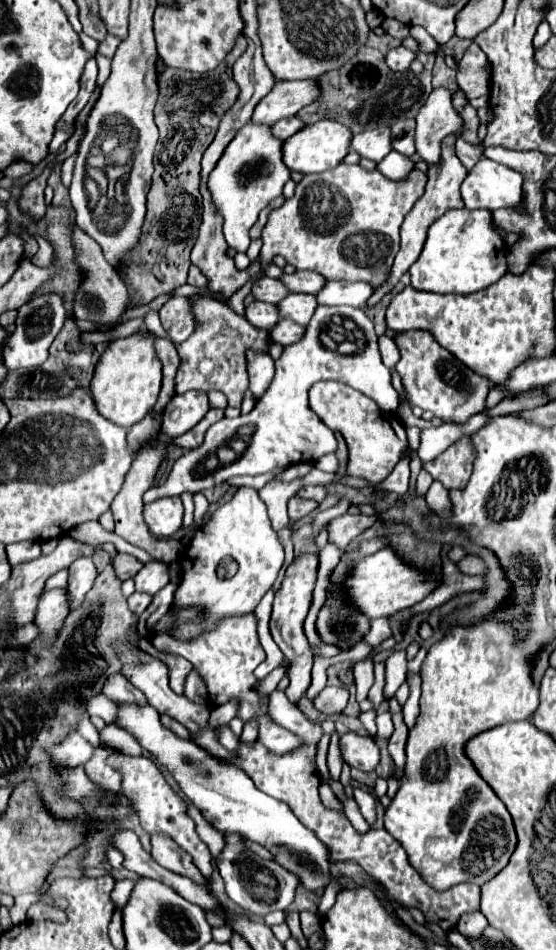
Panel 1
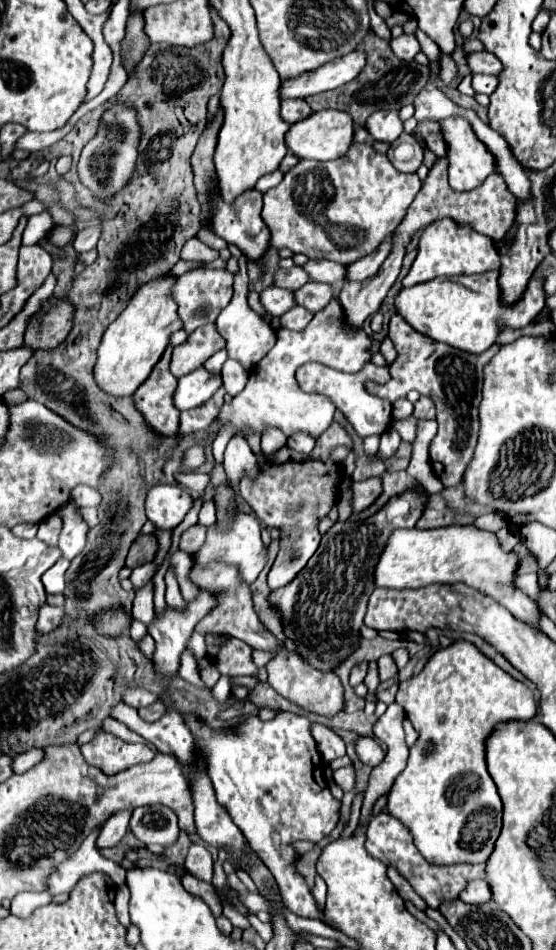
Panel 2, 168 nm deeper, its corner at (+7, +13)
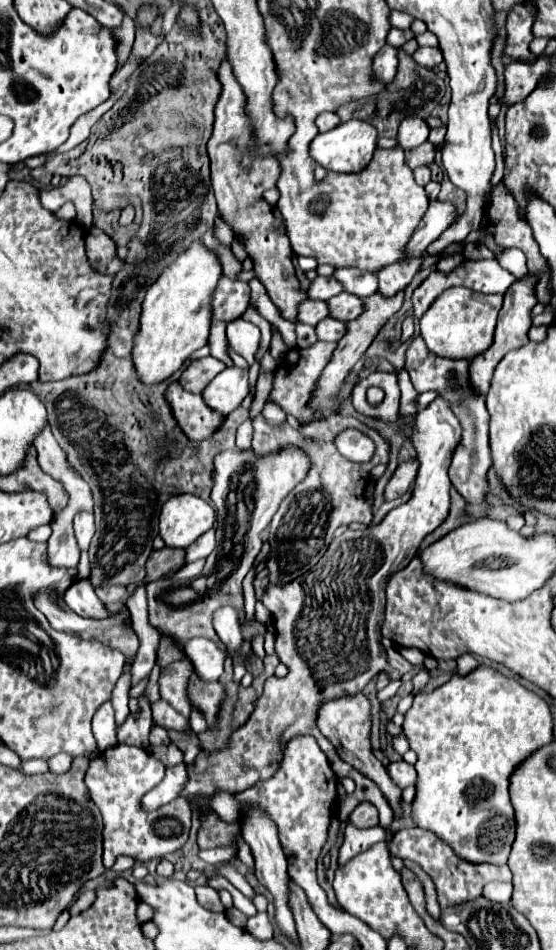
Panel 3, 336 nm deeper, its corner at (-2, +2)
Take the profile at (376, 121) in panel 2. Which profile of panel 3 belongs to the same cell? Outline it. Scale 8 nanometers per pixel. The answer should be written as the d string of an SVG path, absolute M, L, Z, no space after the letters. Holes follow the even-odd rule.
M406 117L400 123L398 143L402 149L414 149L428 139L428 133L430 133L430 127L422 117L420 119L418 117Z

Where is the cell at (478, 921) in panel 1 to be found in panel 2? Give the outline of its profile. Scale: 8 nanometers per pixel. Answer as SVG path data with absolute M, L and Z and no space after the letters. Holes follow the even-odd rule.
M475 880L469 882L469 886L459 894L459 900L467 902L467 904L485 904L491 900L491 890L489 884L485 880Z

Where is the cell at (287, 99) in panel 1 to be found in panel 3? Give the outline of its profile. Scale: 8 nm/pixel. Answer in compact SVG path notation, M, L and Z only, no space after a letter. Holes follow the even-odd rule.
M384 45L378 55L374 57L374 65L372 65L372 71L374 71L374 77L380 79L382 83L390 83L396 75L396 67L398 67L398 47L392 47L392 45Z

